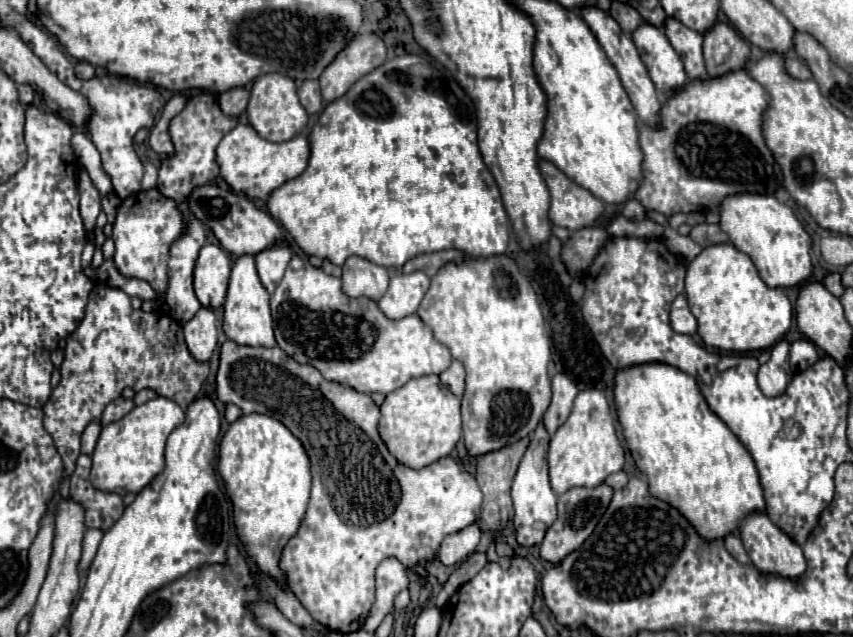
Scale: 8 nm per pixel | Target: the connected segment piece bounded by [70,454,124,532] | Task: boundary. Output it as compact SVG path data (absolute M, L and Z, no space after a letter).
M80 454L76 460L76 470L70 476L70 496L74 502L82 504L86 526L106 532L122 516L124 502L118 494L94 488L90 484L90 468L92 458Z

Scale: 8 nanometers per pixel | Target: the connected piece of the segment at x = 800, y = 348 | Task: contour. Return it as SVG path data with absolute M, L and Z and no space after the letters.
M796 340L790 348L790 366L794 372L804 372L818 360L818 350L810 340Z

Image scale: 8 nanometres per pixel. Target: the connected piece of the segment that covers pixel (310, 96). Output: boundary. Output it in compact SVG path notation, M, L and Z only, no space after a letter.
M306 80L300 88L298 88L298 98L300 104L304 106L304 110L308 114L318 114L322 112L322 96L320 96L320 86L316 80Z

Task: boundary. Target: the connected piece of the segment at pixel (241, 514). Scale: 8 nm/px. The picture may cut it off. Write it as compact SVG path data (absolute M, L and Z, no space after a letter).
M248 414L228 426L220 442L220 476L232 498L234 522L240 540L260 570L288 590L280 568L282 548L298 532L310 500L310 458L302 442L278 420L266 414Z

